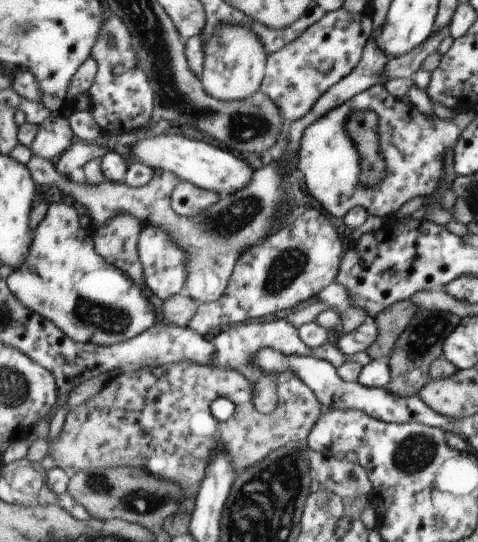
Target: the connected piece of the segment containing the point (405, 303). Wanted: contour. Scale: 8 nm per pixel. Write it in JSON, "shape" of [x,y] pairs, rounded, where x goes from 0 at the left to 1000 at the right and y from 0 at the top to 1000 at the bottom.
{"shape":[[[841,554],[799,572],[778,592],[791,605],[785,631],[764,648],[776,664],[808,664],[816,655],[828,624],[872,579],[877,566],[866,565],[856,554]]]}

